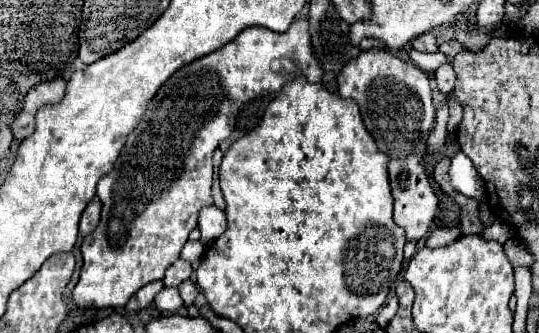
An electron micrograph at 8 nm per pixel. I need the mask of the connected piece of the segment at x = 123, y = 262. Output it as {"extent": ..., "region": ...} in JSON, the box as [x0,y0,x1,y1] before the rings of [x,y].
{"extent":[71,18,323,312],"region":[[[295,18],[287,32],[277,34],[267,28],[245,28],[235,40],[215,50],[213,54],[187,64],[177,70],[151,100],[139,126],[129,134],[115,168],[103,176],[97,184],[97,196],[103,204],[99,226],[83,238],[83,268],[77,286],[73,288],[71,302],[75,310],[85,312],[91,308],[123,308],[129,298],[145,284],[161,280],[165,270],[179,258],[181,248],[187,242],[189,232],[197,226],[197,212],[203,206],[211,206],[211,182],[213,182],[213,150],[229,138],[235,128],[239,108],[261,94],[279,92],[283,84],[307,74],[303,64],[309,58],[309,82],[323,80],[323,68],[313,56],[311,32],[307,18]]]}

